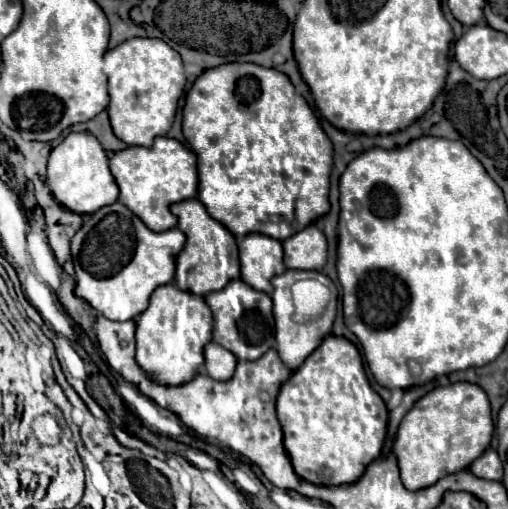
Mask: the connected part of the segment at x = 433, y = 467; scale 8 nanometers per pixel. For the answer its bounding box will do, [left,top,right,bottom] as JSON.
[392,383,492,491]

